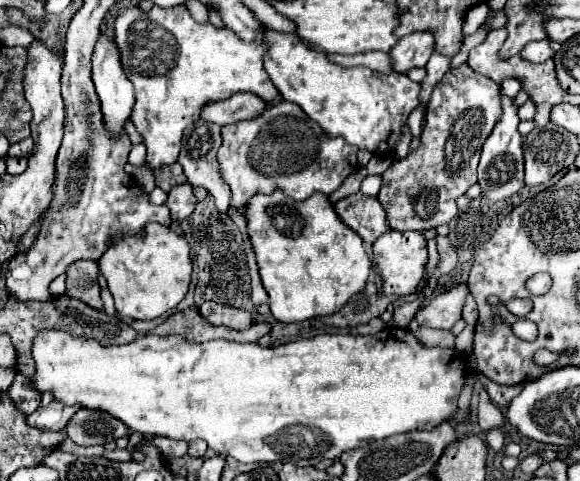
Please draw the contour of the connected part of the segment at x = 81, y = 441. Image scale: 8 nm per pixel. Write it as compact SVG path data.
M79 409L67 425L67 435L77 445L105 445L113 439L129 435L129 429L123 423L109 415L101 415L101 411Z

